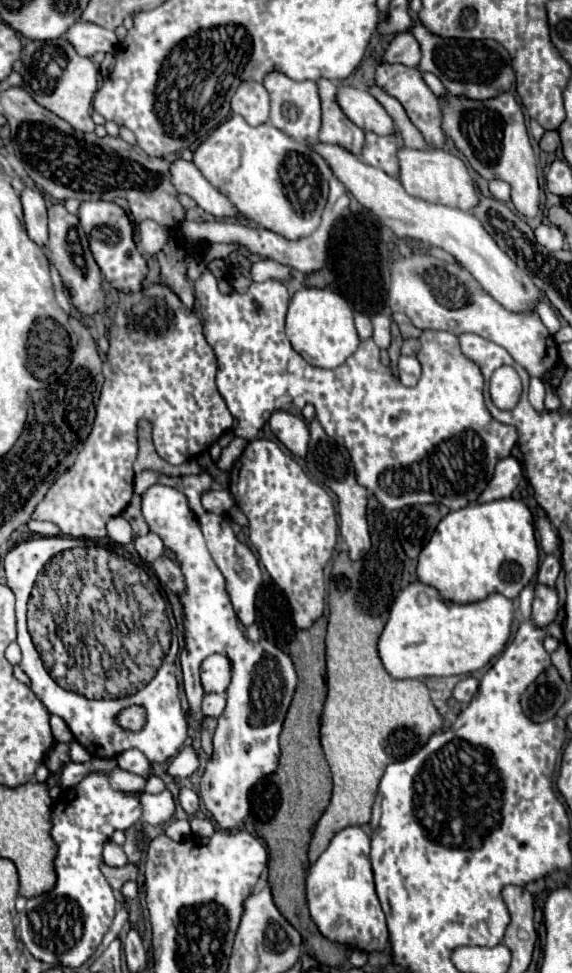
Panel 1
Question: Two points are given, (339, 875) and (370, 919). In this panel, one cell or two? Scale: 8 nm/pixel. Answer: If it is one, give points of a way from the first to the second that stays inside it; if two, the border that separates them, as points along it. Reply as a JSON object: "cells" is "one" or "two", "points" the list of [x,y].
{"cells":"one","points":[[350,892]]}

